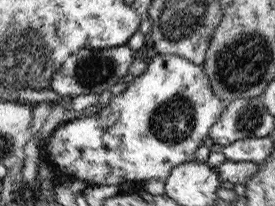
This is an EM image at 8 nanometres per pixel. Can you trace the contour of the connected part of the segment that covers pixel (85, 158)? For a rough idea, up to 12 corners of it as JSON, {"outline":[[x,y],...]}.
{"outline":[[157,54],[41,149],[49,188],[166,179],[222,114],[205,68]]}

